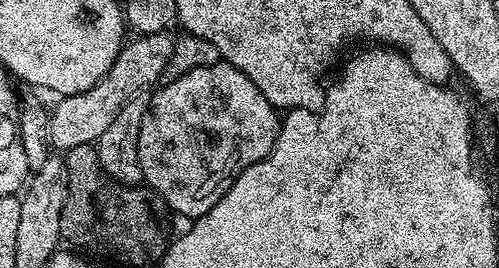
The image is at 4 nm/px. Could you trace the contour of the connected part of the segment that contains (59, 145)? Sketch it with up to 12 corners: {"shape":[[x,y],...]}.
{"shape":[[145,33],[94,87],[47,114],[47,142],[99,142],[132,97],[160,81],[176,37]]}

